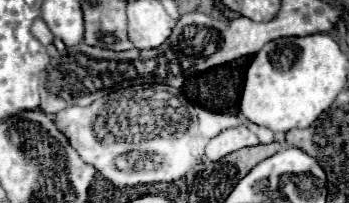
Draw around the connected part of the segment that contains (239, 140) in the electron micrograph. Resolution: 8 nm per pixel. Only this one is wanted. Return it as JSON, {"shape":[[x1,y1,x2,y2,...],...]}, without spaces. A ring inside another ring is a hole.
{"shape":[[231,127,231,129,225,129,221,131,217,137,213,137,207,147,205,147,205,155,207,159,211,161,219,161,221,157,233,153,233,151,239,151,243,147,249,147,249,145,257,145,259,139,253,131,249,131,247,127]]}

